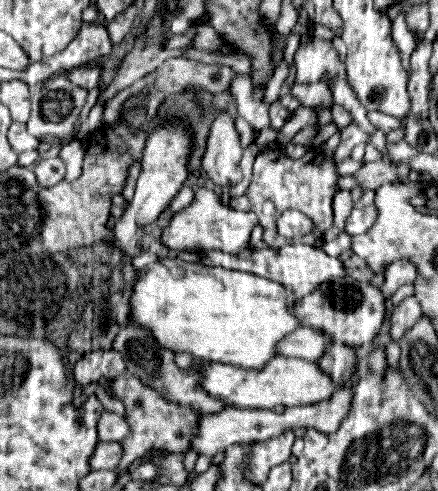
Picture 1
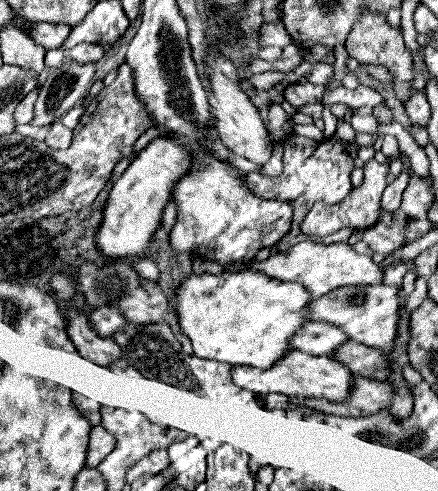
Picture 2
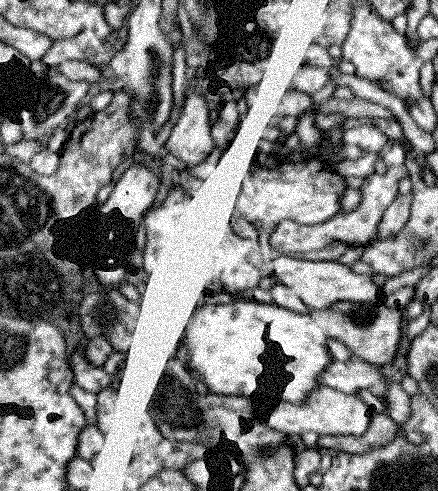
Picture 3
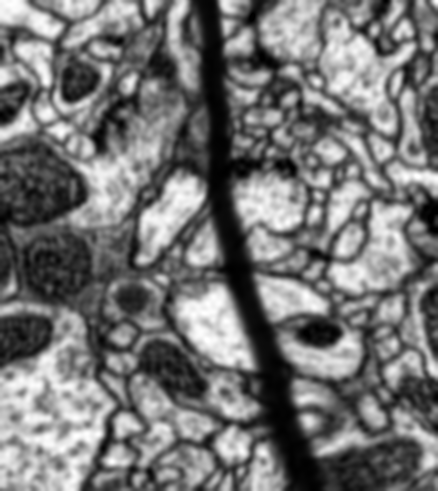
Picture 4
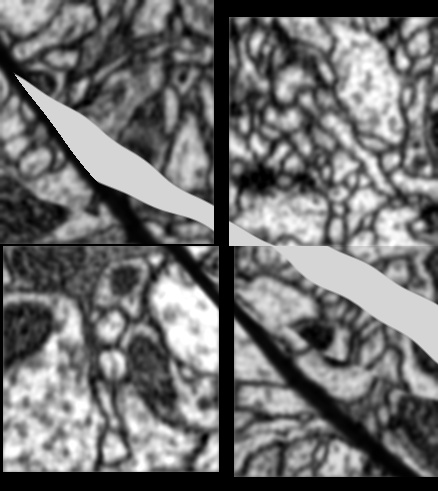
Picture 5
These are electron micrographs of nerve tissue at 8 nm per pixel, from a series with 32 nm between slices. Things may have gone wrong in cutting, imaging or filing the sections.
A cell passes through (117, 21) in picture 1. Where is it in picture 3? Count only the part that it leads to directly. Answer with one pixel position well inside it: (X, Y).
(116, 12)

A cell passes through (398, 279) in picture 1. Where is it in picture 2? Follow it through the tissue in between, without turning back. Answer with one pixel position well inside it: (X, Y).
(426, 264)

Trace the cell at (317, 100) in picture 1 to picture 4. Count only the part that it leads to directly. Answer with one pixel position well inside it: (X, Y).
(271, 117)

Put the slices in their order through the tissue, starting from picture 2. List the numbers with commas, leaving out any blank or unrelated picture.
2, 3, 4, 5, 1

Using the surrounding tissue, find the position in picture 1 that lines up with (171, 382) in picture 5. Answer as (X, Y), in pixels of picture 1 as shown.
(166, 365)

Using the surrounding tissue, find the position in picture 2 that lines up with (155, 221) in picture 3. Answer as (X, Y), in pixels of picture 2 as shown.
(194, 195)

